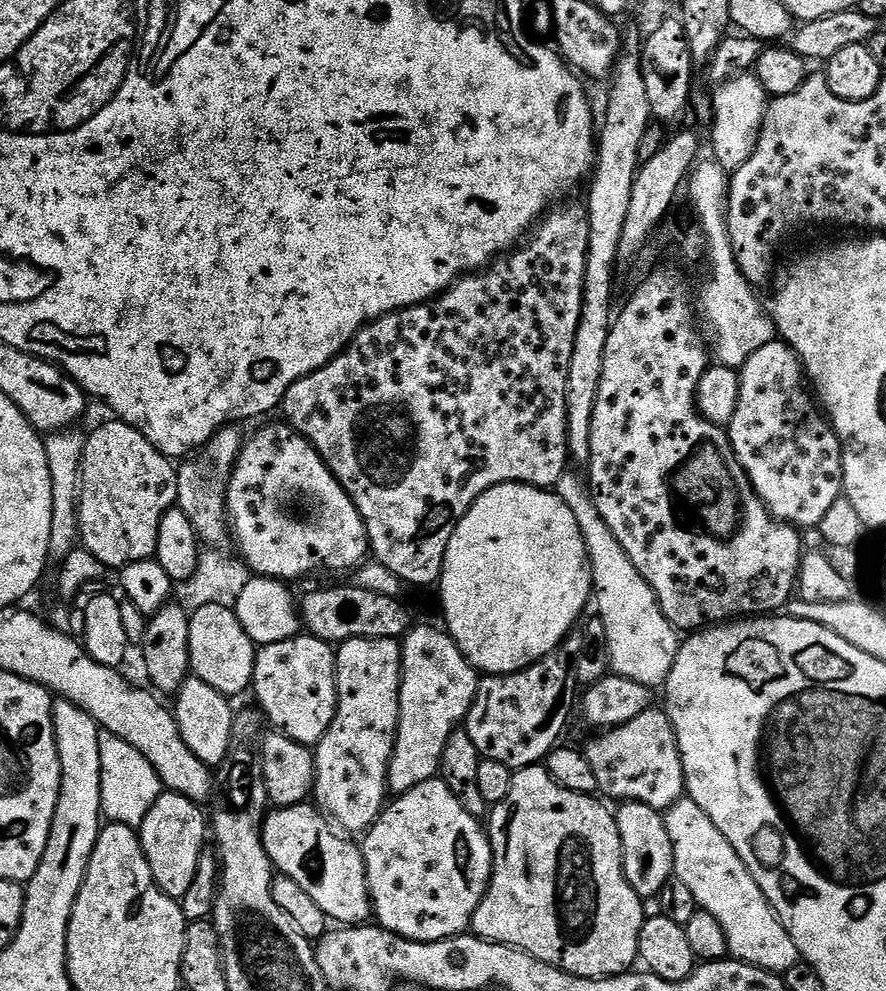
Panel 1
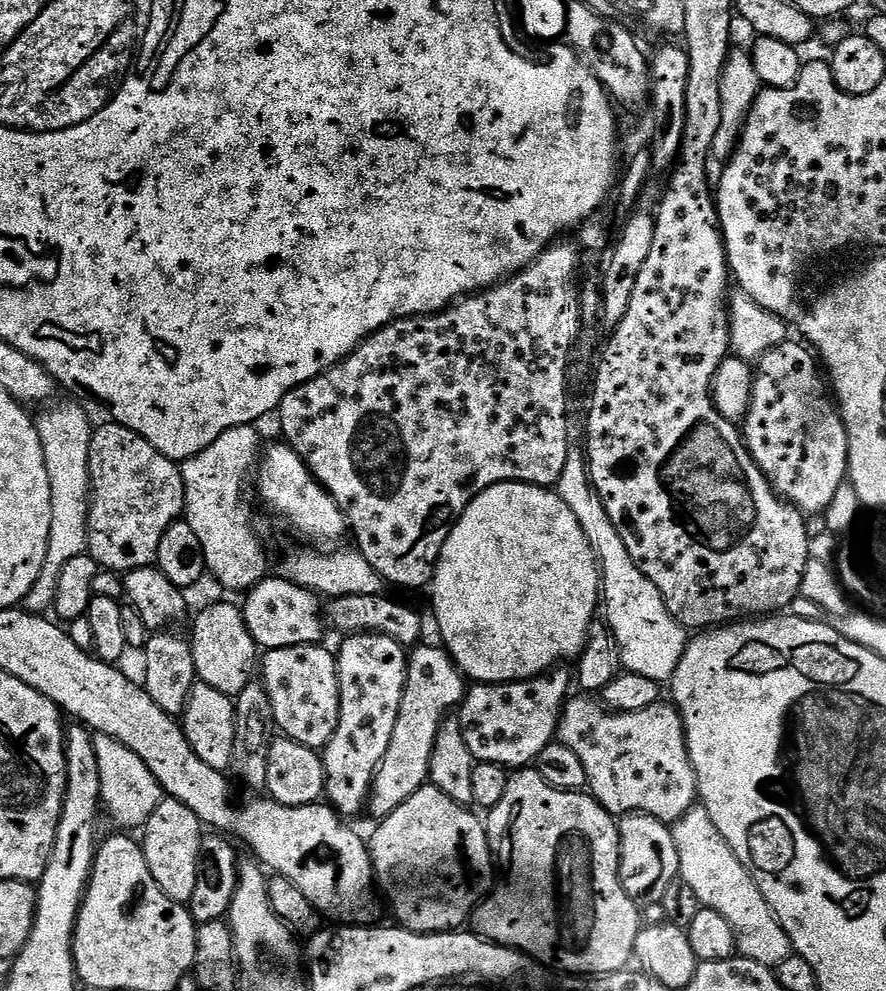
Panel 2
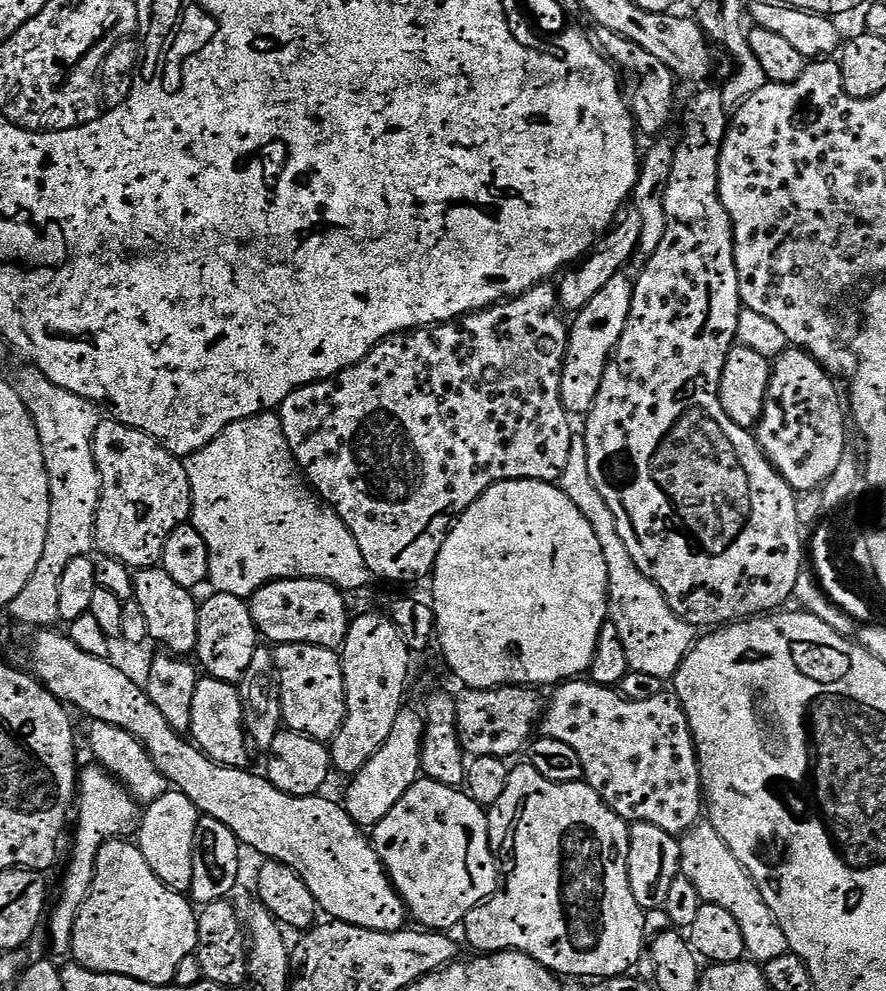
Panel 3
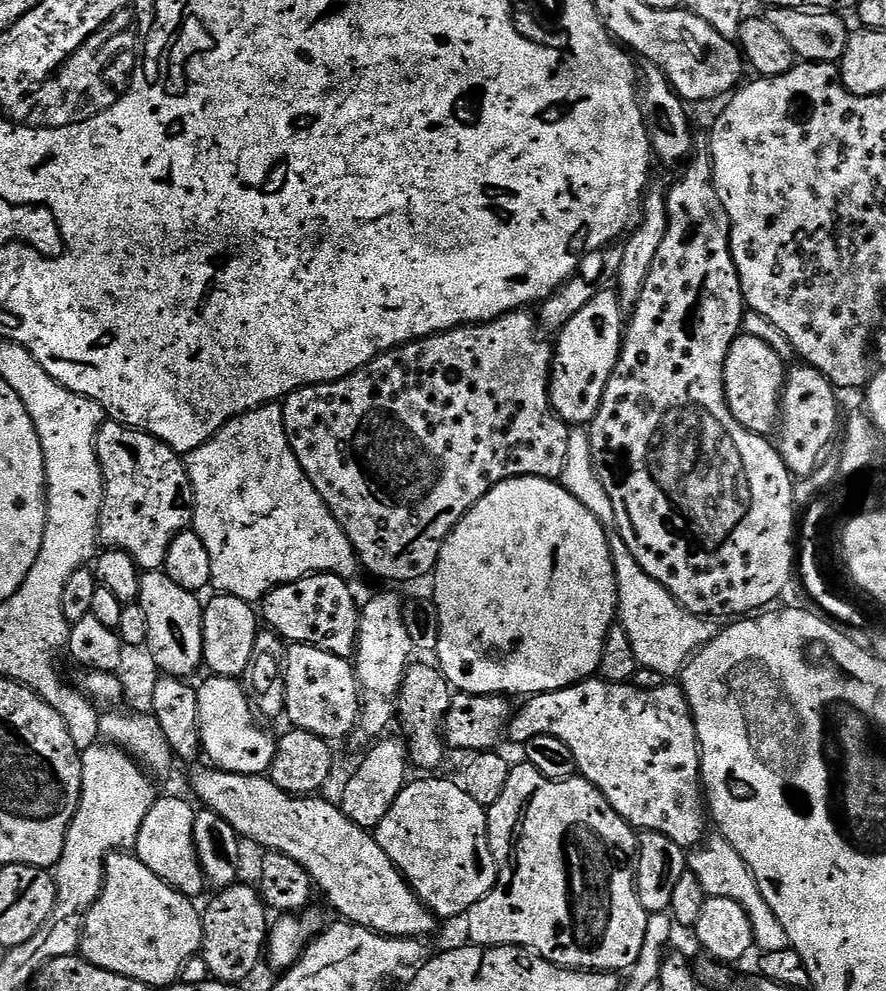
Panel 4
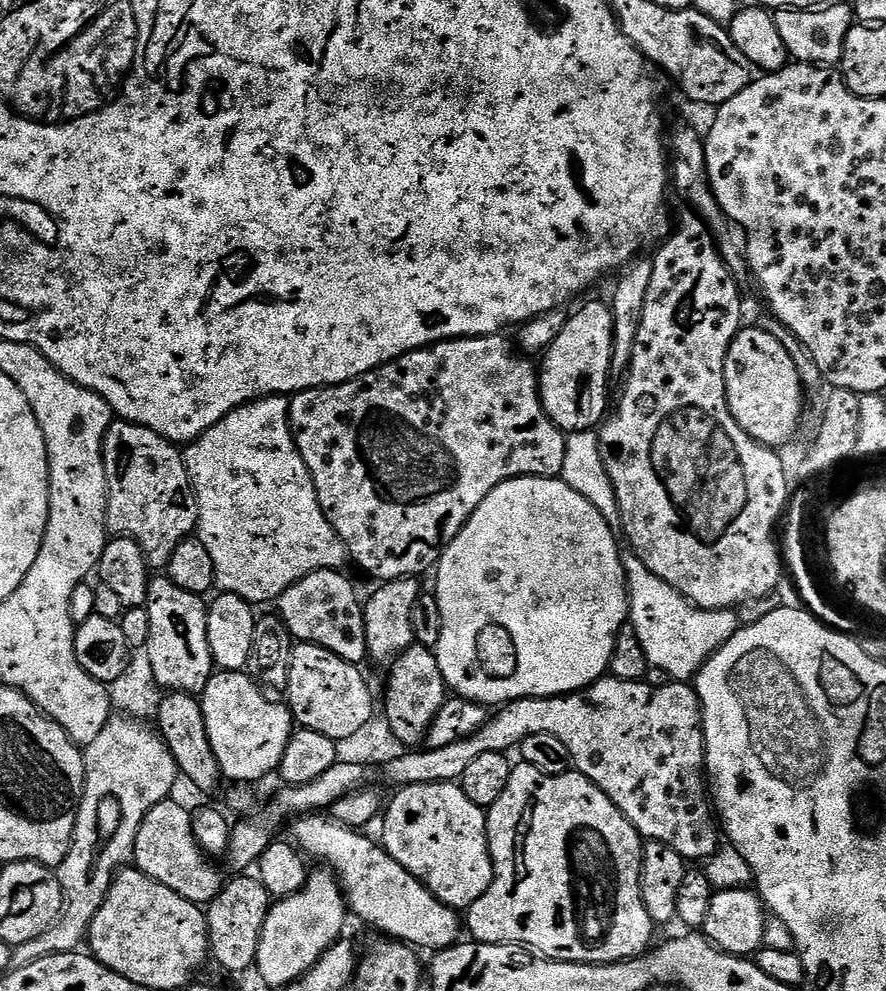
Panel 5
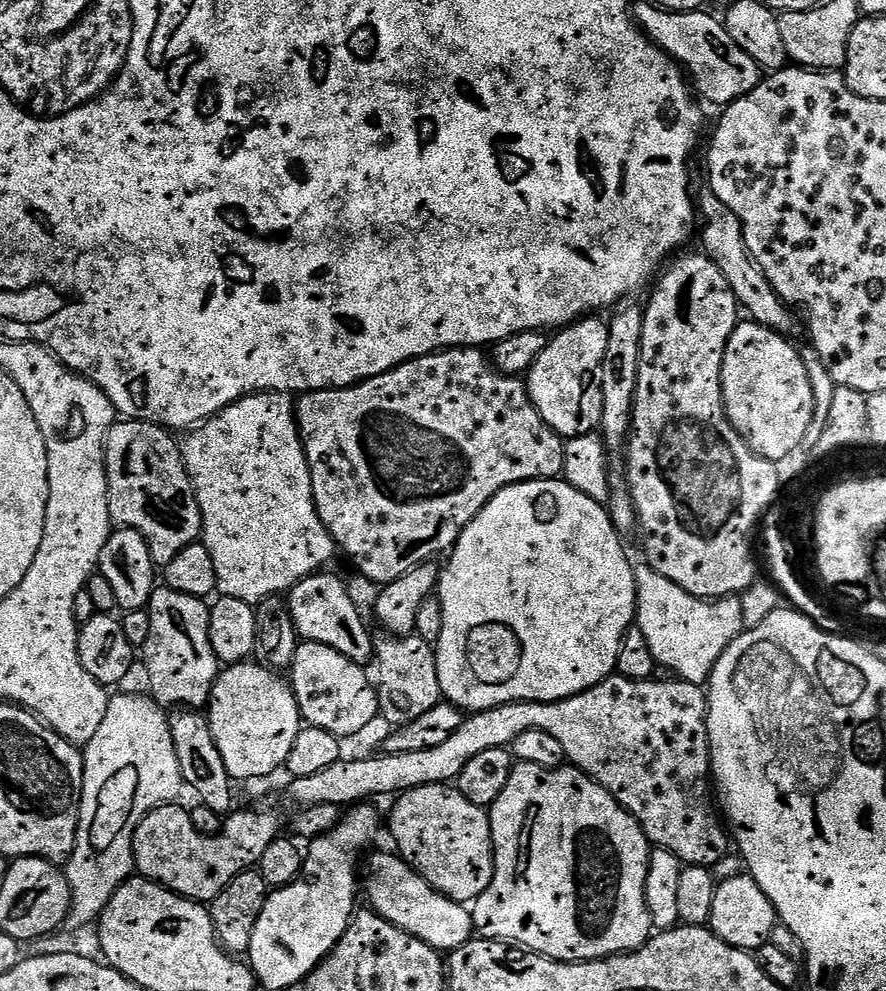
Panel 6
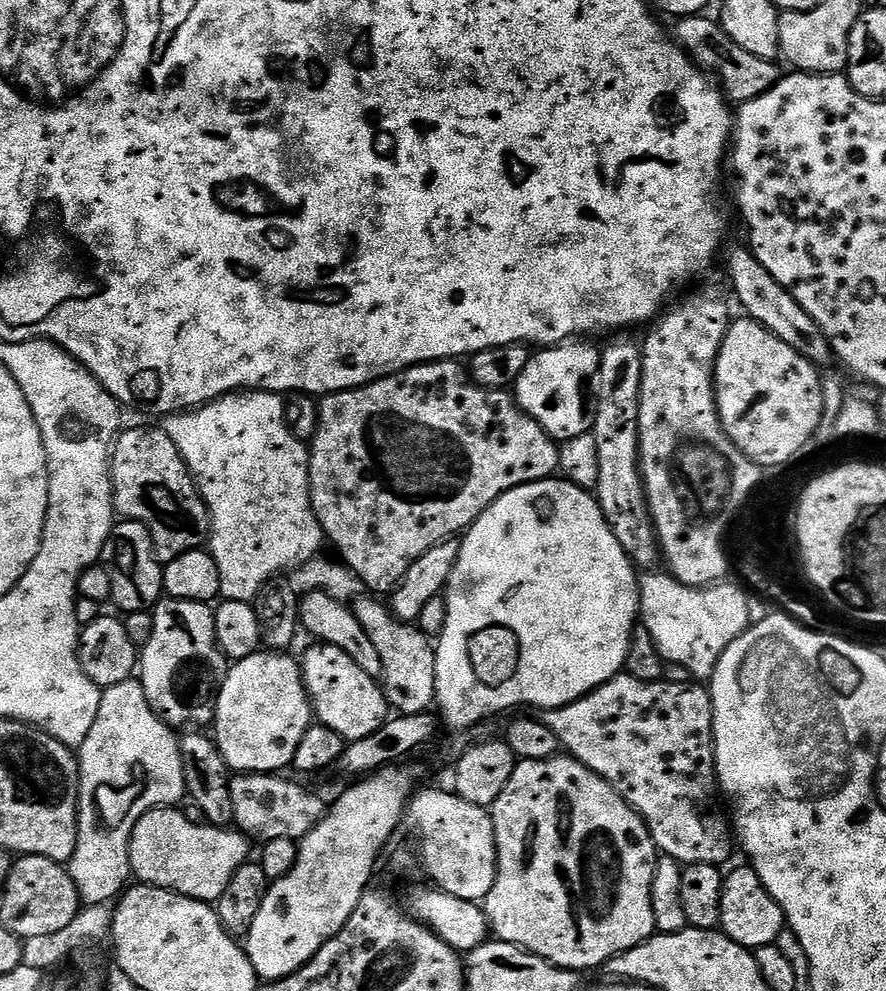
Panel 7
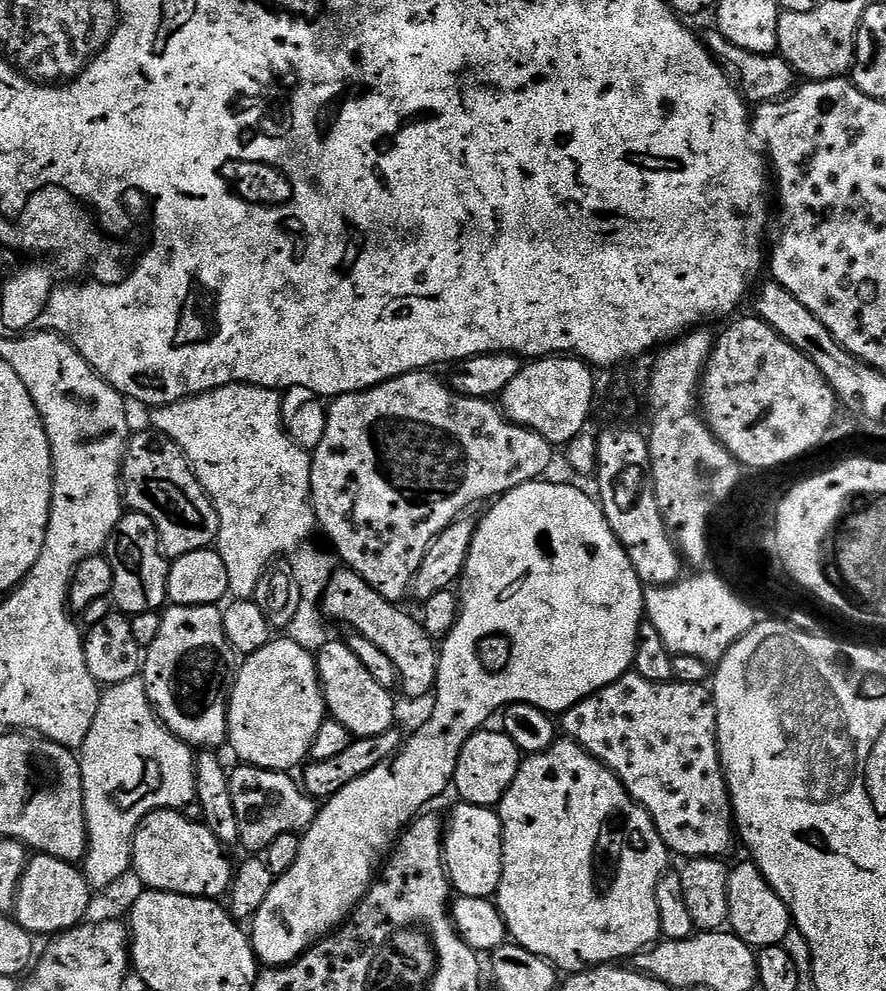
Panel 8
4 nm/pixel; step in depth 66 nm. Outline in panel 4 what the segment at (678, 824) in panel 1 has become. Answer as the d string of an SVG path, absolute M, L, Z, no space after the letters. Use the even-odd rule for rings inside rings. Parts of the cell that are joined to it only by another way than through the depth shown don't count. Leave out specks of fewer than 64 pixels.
M719 834L709 835L703 843L687 853L687 858L687 871L693 872L698 878L698 882L702 882L705 897L734 898L734 902L738 902L746 910L754 934L758 938L784 936L782 922L778 922L774 910L770 910L766 898L762 898L762 894L758 890L758 882L746 866L742 854L738 854L738 850L734 850L734 846L730 846L730 842L726 842L723 836Z

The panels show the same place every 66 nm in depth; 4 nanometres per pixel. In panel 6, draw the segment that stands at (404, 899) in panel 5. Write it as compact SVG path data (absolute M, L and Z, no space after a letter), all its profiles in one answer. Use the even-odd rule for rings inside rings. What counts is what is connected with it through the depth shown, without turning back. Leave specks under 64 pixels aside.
M389 852L374 853L368 864L371 911L441 954L451 954L467 940L473 939L471 911L461 901L452 900L449 896L443 896L437 888L431 888L399 855Z

